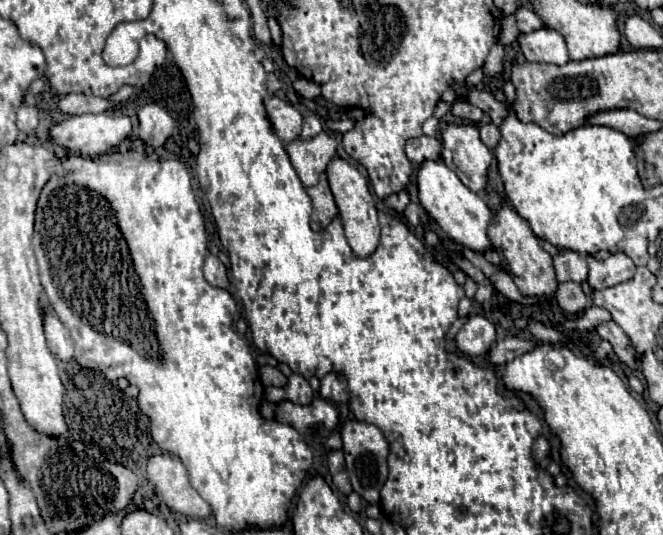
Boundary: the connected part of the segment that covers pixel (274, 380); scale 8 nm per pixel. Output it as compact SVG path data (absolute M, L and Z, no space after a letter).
M262 366L260 378L262 378L264 386L284 386L288 382L288 378L274 366Z

